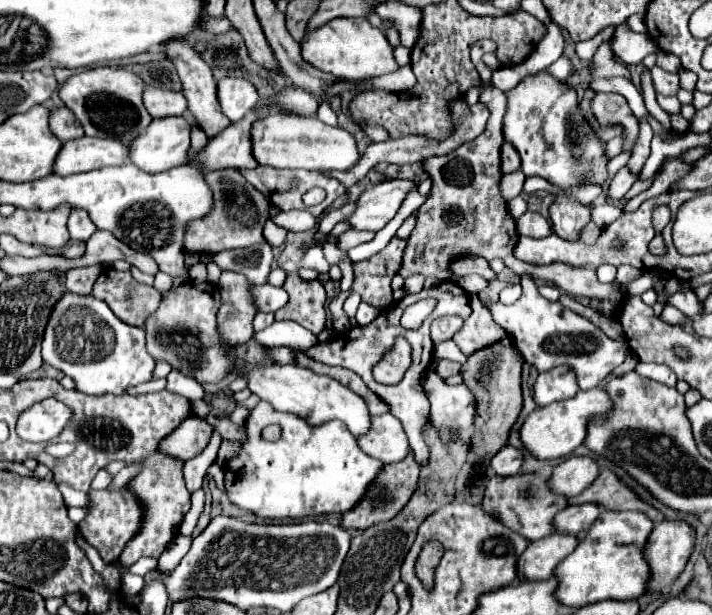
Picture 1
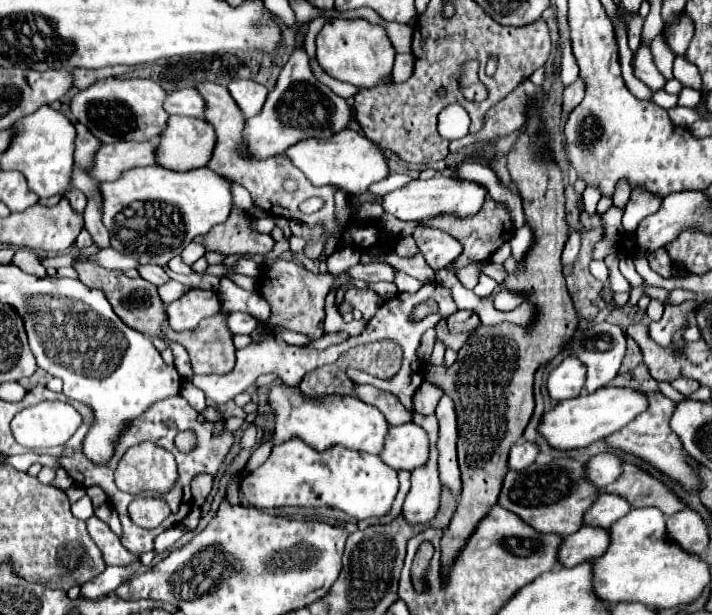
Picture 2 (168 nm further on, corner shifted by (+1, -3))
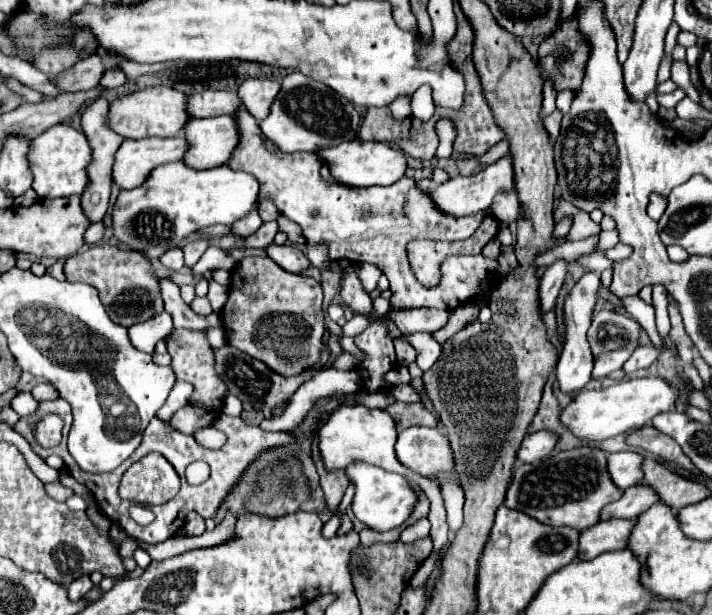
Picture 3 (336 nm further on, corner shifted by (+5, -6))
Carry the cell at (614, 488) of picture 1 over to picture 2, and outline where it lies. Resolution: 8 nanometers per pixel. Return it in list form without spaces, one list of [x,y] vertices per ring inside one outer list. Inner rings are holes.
[[[625,464],[621,478],[601,492],[615,492],[629,500],[633,508],[655,506],[661,508],[665,516],[671,516],[685,508],[685,502],[673,494],[673,490],[661,480],[653,478],[649,472],[637,468],[635,464]]]

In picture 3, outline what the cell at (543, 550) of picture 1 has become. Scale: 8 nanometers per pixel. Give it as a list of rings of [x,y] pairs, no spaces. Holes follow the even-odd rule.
[[[609,519],[609,521],[599,521],[593,527],[581,531],[577,559],[591,561],[601,553],[625,549],[633,523],[635,521],[627,519]]]

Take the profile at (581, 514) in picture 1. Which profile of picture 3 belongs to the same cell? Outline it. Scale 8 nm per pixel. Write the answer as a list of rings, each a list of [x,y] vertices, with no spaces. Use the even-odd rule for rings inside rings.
[[[635,485],[623,491],[621,499],[607,503],[601,509],[601,517],[599,519],[635,519],[637,515],[641,515],[645,509],[649,509],[653,503],[657,503],[657,495],[651,487],[645,485]]]

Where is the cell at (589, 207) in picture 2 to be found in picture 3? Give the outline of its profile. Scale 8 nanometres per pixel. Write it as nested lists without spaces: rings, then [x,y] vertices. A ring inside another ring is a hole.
[[[580,211],[580,213],[574,217],[574,222],[571,226],[571,230],[566,236],[566,239],[569,242],[579,241],[586,239],[591,235],[599,234],[600,232],[600,225],[593,222],[587,212]]]

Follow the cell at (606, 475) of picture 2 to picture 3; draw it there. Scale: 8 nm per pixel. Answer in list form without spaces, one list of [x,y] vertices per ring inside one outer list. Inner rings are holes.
[[[621,451],[621,453],[609,453],[607,455],[607,471],[611,475],[611,481],[617,483],[619,489],[633,487],[641,481],[641,461],[643,457],[635,451]]]

